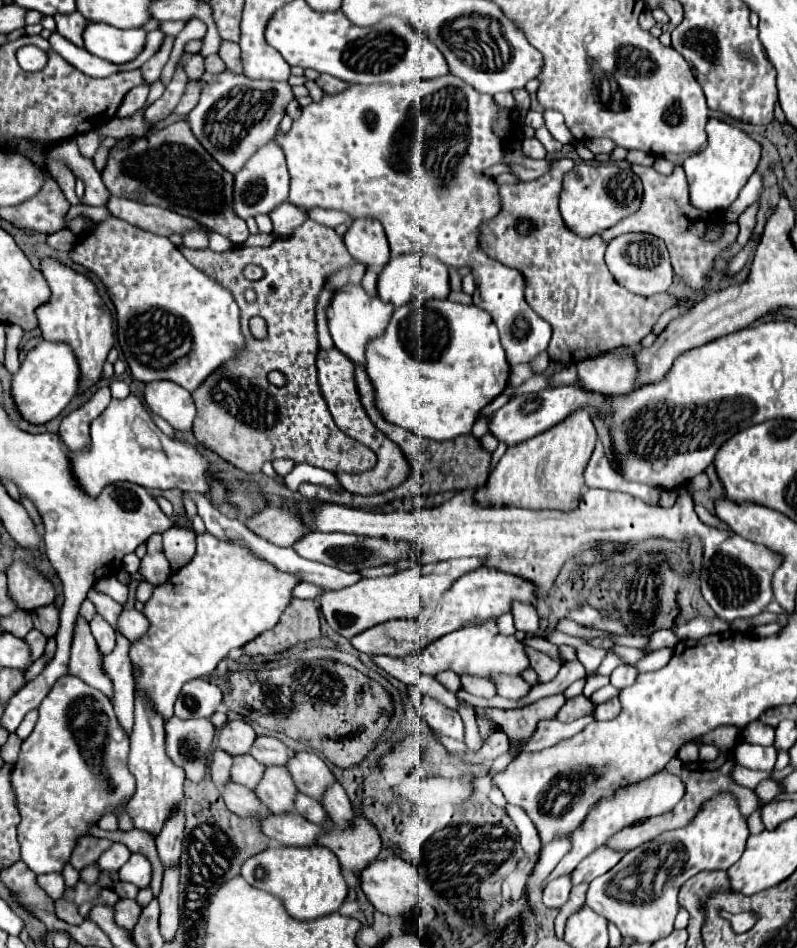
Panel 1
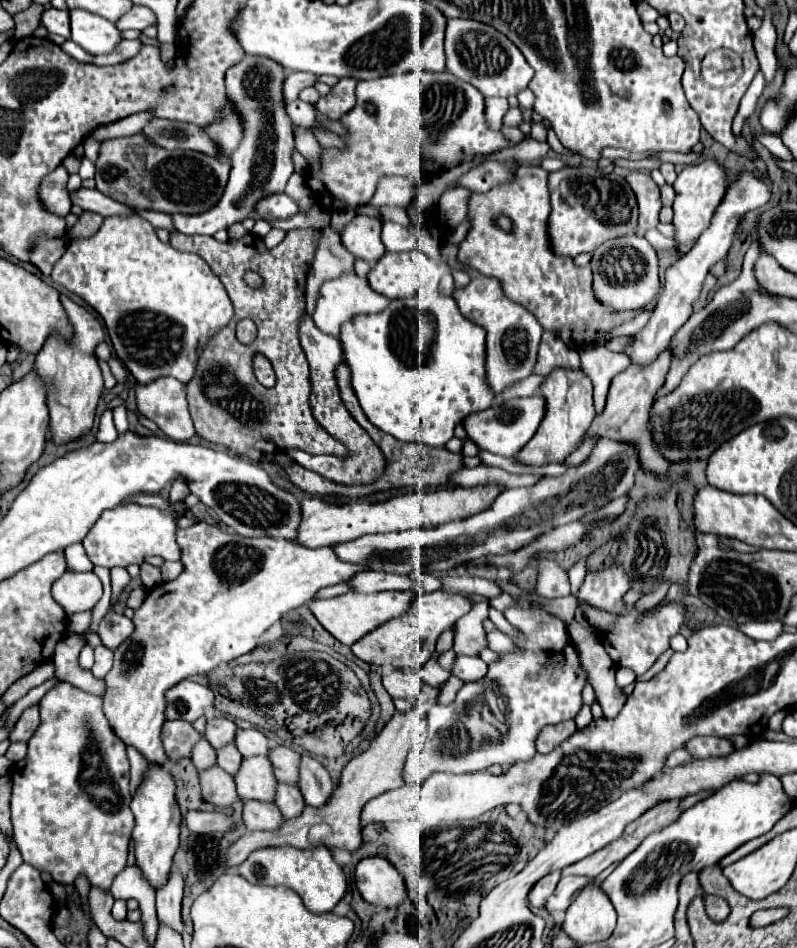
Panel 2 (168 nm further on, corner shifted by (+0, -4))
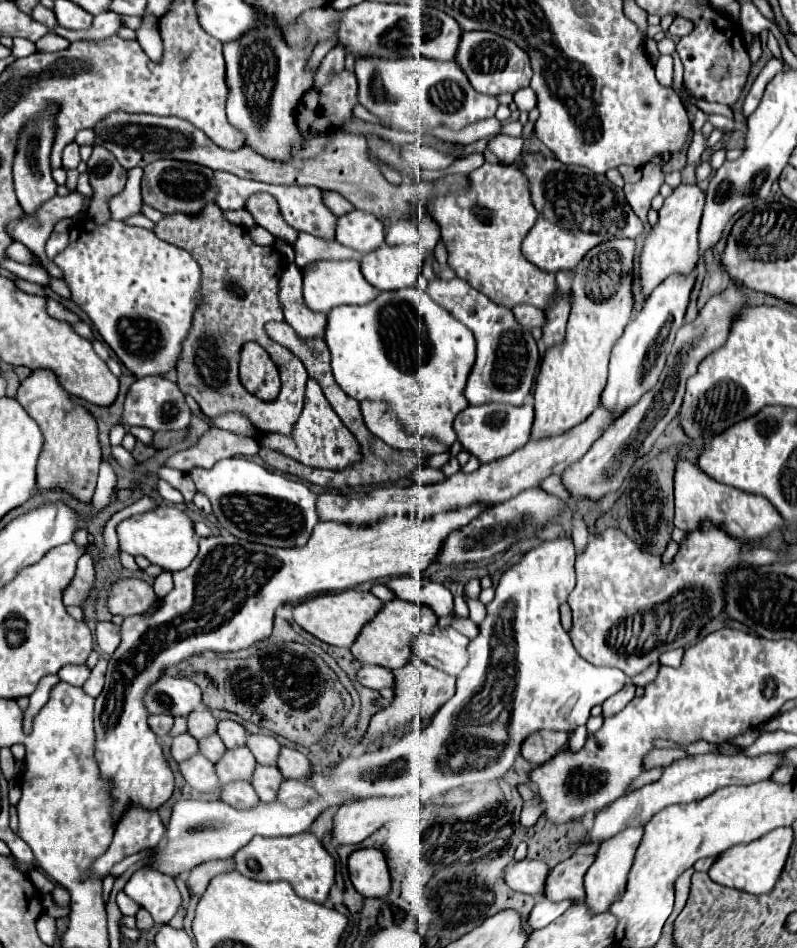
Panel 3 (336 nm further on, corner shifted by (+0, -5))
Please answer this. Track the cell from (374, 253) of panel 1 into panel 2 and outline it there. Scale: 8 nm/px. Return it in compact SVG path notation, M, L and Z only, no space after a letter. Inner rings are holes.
M353 217L353 221L343 227L341 241L349 253L371 265L385 253L385 245L381 243L381 223L373 217Z

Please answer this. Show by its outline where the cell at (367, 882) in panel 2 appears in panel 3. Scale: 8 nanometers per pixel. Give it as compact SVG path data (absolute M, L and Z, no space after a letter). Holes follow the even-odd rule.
M361 848L349 856L349 878L363 898L385 898L391 892L391 876L381 850Z

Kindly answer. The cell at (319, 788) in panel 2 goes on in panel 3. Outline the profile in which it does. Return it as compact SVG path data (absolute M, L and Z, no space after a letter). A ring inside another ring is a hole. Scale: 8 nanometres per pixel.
M281 748L277 768L287 780L299 780L313 772L313 764L309 762L309 758L293 748Z

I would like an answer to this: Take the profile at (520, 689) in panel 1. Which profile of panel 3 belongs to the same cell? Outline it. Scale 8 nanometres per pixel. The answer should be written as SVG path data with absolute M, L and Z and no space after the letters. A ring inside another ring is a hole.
M435 628L433 634L419 634L419 638L415 638L413 642L413 650L415 650L415 656L421 658L423 662L451 676L459 676L469 662L469 654L465 648L453 642L447 642L445 634L447 630L443 632L439 628Z

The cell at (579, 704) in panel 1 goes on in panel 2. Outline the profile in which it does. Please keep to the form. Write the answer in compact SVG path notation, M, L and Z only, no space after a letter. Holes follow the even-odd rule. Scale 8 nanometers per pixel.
M565 721L557 725L547 725L535 739L535 747L539 753L551 753L559 743L569 739L575 733L575 721Z

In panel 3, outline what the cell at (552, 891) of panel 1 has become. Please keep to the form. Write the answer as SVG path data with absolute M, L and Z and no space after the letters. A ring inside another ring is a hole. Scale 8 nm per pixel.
M537 860L511 862L505 868L505 882L517 892L523 892L533 896L535 900L541 900L545 896L545 882L549 872L551 868L545 862L537 862Z

